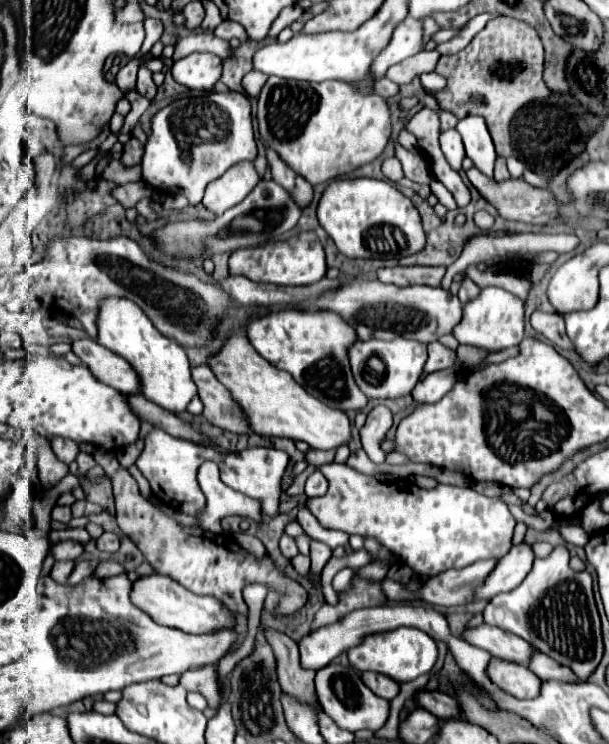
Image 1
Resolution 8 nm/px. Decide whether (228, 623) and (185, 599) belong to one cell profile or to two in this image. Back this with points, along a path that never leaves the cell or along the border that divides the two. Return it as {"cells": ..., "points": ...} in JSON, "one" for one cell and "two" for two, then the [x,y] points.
{"cells":"one","points":[[218,624]]}

